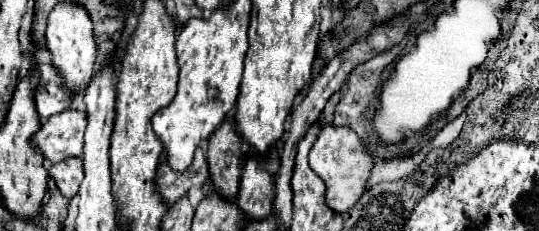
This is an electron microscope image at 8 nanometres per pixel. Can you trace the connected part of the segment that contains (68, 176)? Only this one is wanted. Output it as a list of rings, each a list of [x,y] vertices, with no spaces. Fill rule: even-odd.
[[[72,157],[72,159],[64,159],[56,165],[50,167],[48,175],[56,181],[56,187],[58,191],[72,199],[76,193],[78,193],[78,187],[80,187],[80,179],[84,177],[84,171],[82,171],[82,161]]]

